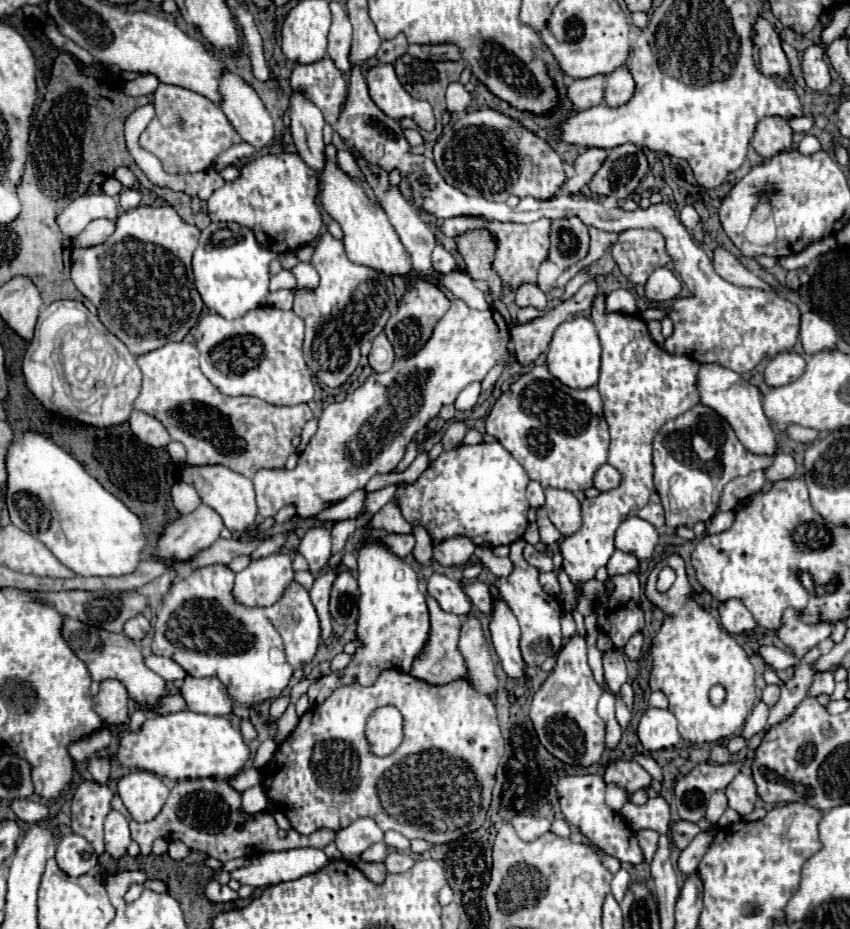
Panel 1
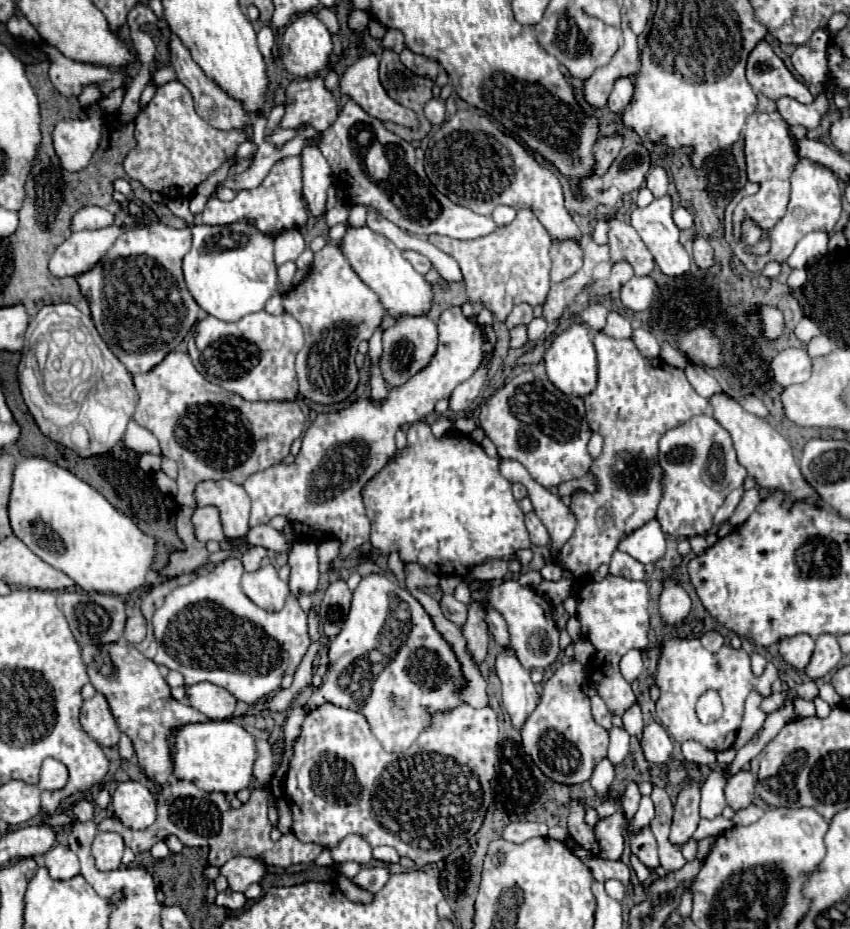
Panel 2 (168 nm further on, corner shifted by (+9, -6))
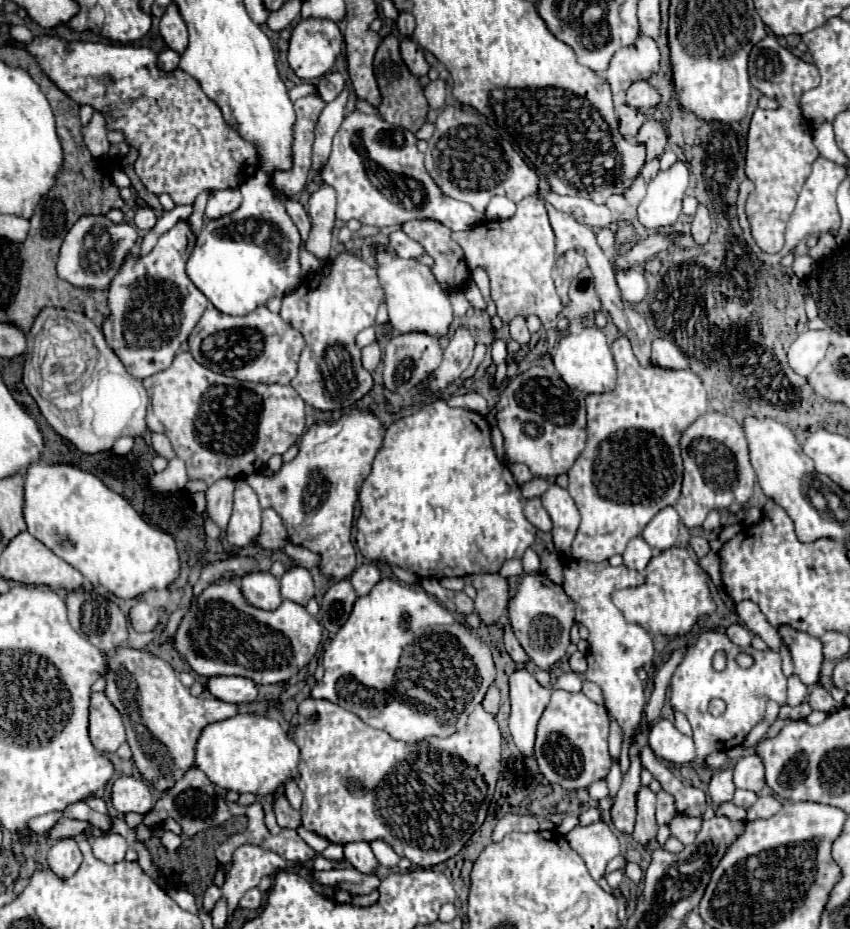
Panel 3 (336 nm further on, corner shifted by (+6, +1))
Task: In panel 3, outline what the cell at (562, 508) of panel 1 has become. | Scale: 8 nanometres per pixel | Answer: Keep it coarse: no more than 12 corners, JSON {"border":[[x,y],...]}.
{"border":[[552,484],[542,504],[552,520],[554,552],[570,558],[580,512],[566,488]]}

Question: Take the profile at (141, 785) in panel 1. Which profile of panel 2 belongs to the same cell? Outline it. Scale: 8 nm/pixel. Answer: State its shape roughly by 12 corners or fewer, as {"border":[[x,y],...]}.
{"border":[[137,781],[119,783],[111,805],[129,829],[155,821],[155,797]]}

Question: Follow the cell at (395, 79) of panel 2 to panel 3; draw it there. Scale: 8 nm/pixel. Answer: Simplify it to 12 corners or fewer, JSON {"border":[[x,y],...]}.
{"border":[[386,36],[374,58],[386,122],[410,132],[426,122],[428,102]]}

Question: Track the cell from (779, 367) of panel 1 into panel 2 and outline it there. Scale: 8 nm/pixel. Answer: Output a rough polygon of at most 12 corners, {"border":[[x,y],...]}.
{"border":[[785,349],[771,361],[781,387],[811,375],[805,349]]}

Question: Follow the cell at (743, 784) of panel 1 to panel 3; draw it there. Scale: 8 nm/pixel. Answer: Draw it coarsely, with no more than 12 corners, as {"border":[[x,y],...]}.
{"border":[[756,754],[734,766],[736,788],[762,790],[764,764]]}

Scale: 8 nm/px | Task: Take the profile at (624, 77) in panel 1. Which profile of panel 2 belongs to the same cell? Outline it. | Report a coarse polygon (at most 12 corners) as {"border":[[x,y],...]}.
{"border":[[619,77],[609,93],[607,107],[621,113],[633,97],[629,77]]}

